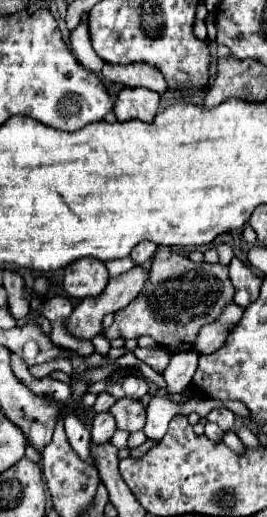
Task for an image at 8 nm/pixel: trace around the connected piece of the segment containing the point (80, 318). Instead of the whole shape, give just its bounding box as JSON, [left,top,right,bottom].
[67,267,149,339]

